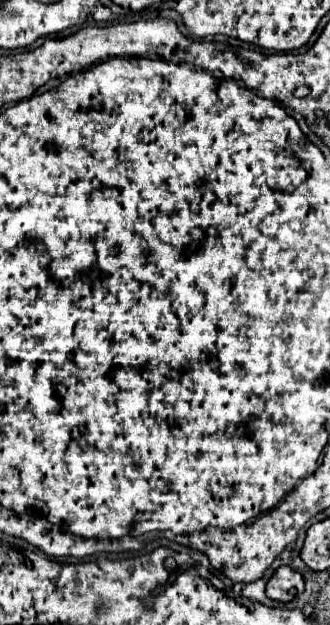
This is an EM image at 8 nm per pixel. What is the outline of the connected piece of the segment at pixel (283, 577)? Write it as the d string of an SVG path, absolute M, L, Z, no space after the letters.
M286 565L276 569L276 573L266 583L266 595L270 599L282 601L282 603L296 599L298 595L302 595L302 591L304 591L302 575L298 571L294 571L292 567L286 567Z

